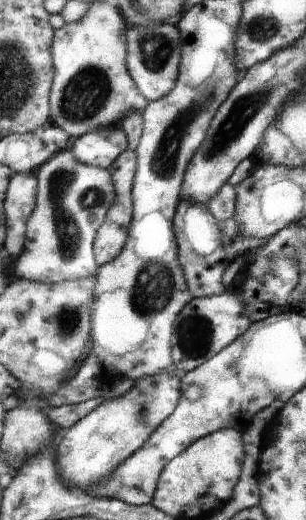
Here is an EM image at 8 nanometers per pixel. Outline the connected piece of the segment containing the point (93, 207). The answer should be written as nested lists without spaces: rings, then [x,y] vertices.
[[[62,151],[56,155],[48,165],[40,169],[40,197],[38,197],[38,211],[34,213],[34,219],[30,221],[30,241],[26,247],[26,255],[16,265],[17,277],[24,277],[38,283],[62,283],[69,280],[84,279],[90,275],[96,275],[96,269],[101,269],[101,263],[97,257],[97,249],[94,251],[94,243],[98,237],[98,231],[104,227],[109,218],[110,210],[117,202],[117,184],[114,183],[113,172],[108,168],[90,167],[78,161],[74,151]]]

